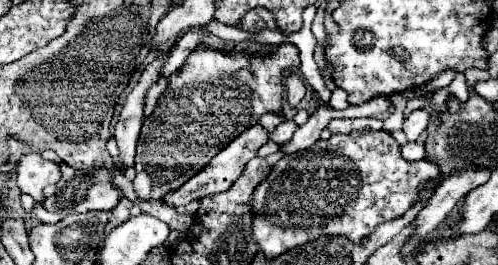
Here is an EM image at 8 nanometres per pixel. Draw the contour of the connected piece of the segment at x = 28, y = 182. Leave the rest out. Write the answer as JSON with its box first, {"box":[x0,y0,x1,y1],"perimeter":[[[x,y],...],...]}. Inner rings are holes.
{"box":[17,152,61,204],"perimeter":[[[29,152],[21,156],[17,164],[17,186],[21,192],[31,194],[37,204],[45,202],[43,188],[59,182],[61,172],[55,162],[41,158],[39,152]]]}

